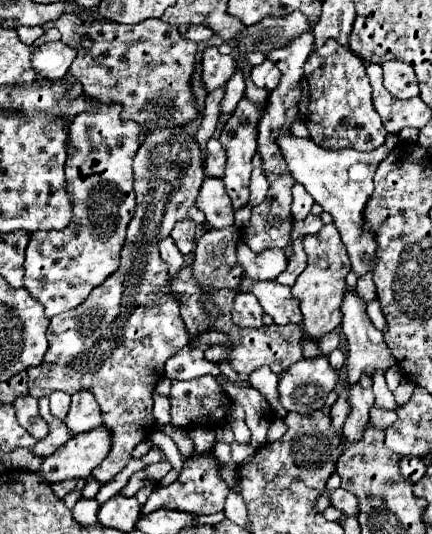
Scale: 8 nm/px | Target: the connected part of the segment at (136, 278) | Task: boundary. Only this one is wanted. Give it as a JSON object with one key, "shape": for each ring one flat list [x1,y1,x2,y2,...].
{"shape":[[155,130,149,138,141,138,133,162,137,206,129,222,121,266,75,310,51,318,49,348,43,362,27,370,29,394,35,398,51,396,57,390,67,394,91,390,95,394,103,422,113,432,109,456,93,470,101,484,119,474,131,460,135,446,155,430,155,384,163,378,165,360,189,344,189,332,179,316,177,302,169,302,169,298,157,302,159,286,169,290,169,272,165,262,161,262,157,242,167,238,179,220,193,220,197,226,209,228,205,214,195,206,205,180,201,160,197,140,185,130]]}

